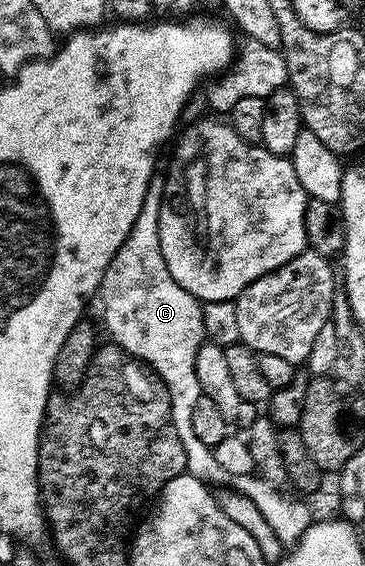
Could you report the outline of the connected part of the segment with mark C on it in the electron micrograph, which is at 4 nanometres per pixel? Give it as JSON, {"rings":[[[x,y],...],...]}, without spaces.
{"rings":[[[161,174],[151,175],[148,181],[148,189],[144,197],[144,205],[140,205],[140,217],[136,217],[136,225],[128,233],[124,245],[112,257],[108,269],[102,278],[100,296],[102,295],[102,319],[106,322],[106,331],[111,335],[113,342],[122,347],[128,354],[136,359],[141,359],[145,366],[149,367],[155,375],[164,381],[170,398],[170,412],[172,413],[172,429],[176,429],[176,437],[180,437],[180,445],[186,450],[185,472],[210,485],[223,486],[228,484],[233,490],[239,491],[248,497],[260,513],[264,521],[268,522],[276,537],[284,547],[297,546],[298,539],[314,521],[312,511],[308,504],[296,499],[289,500],[279,488],[264,481],[257,474],[228,474],[216,460],[213,448],[204,445],[204,441],[196,438],[196,432],[192,430],[192,405],[201,397],[200,381],[196,381],[196,353],[202,347],[206,339],[204,321],[202,320],[202,306],[200,300],[188,293],[188,289],[180,289],[168,273],[168,265],[164,265],[164,253],[160,253],[160,205],[162,204],[162,193],[166,190],[166,181]]]}

